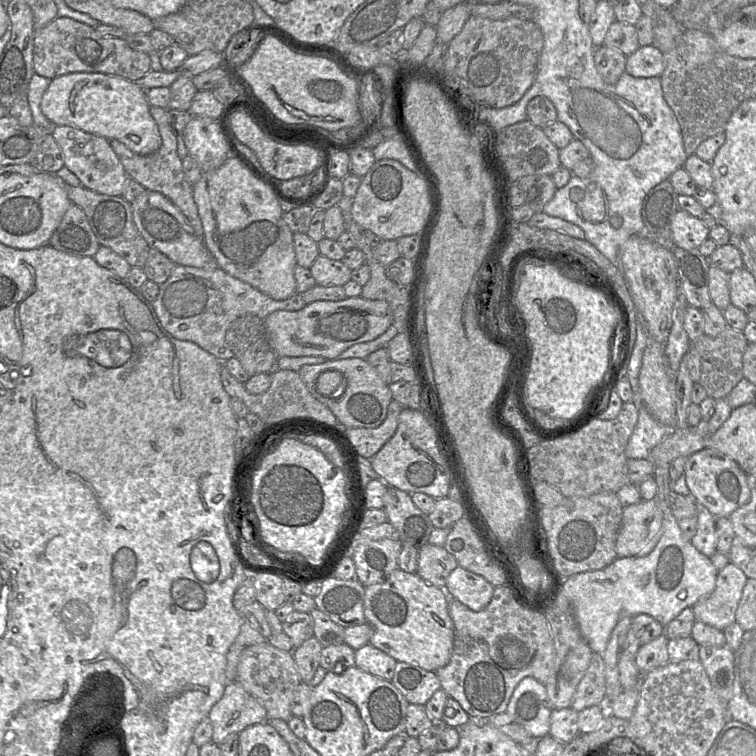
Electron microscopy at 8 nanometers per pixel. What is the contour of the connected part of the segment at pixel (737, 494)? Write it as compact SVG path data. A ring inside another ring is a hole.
M703 448L690 455L684 476L691 495L715 517L729 517L751 497L747 473L729 456L714 448Z

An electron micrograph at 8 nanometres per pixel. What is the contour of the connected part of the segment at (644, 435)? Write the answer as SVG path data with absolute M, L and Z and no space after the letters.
M640 403L638 420L626 447L627 459L647 459L652 449L676 428L668 428L658 422Z

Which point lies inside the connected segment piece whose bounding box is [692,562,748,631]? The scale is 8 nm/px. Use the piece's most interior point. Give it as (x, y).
(718, 609)

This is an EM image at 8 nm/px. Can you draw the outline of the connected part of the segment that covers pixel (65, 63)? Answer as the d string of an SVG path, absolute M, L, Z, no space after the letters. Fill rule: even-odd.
M57 17L34 31L33 68L37 75L54 79L69 73L103 73L137 82L151 71L147 53L132 49L124 38L100 36L94 28L68 17Z

